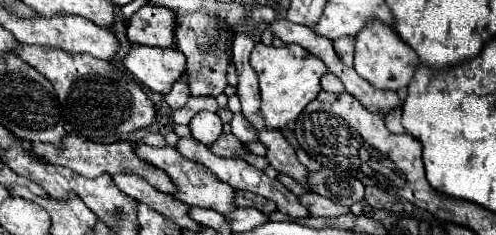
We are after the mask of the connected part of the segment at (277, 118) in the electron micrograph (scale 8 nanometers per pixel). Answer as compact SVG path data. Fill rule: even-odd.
M259 42L251 54L251 66L259 76L259 90L261 90L259 114L265 120L265 128L269 130L281 130L289 122L297 120L301 110L321 92L319 78L321 74L327 72L325 64L319 58L315 58L297 44L275 48Z

